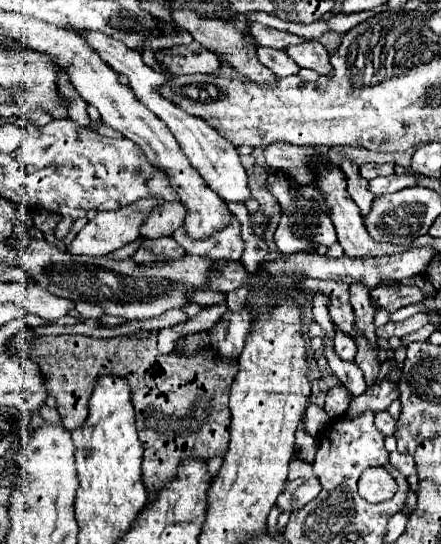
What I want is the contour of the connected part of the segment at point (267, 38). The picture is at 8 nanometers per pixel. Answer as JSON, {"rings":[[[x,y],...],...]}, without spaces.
{"rings":[[[252,23],[252,35],[256,37],[256,41],[260,45],[266,45],[266,47],[272,47],[272,49],[280,49],[280,51],[286,51],[286,47],[290,47],[290,45],[312,41],[312,39],[306,39],[306,37],[300,37],[300,35],[292,35],[288,31],[278,31],[278,29],[272,29],[272,27],[266,27],[266,25],[258,25],[258,23]]]}

